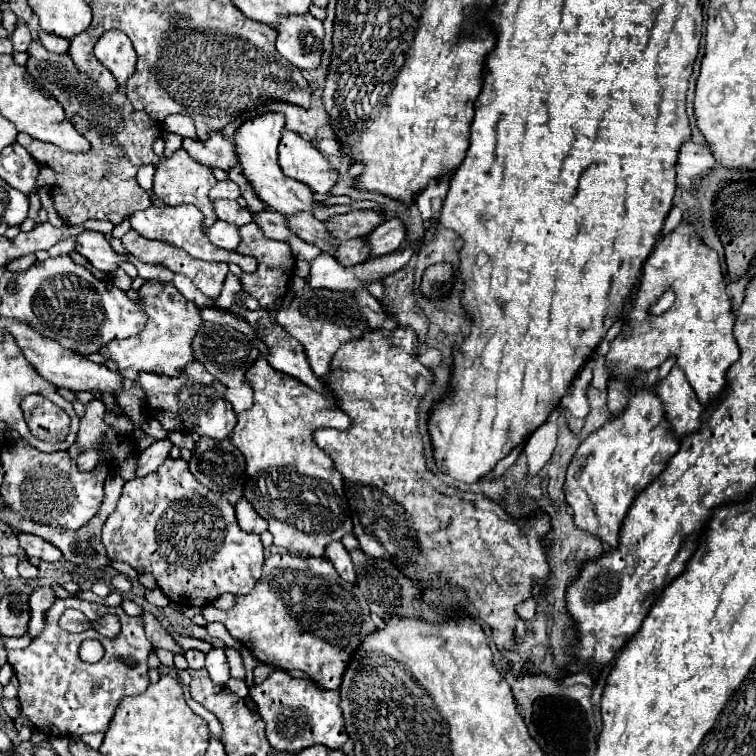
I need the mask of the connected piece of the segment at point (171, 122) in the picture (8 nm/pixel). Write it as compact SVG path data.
M170 115L163 123L170 133L178 134L183 138L191 138L193 140L198 139L193 121L188 115Z

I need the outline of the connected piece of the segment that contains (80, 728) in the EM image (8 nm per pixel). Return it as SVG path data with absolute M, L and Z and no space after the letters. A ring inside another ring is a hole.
M78 597L56 599L46 611L44 631L34 637L34 641L16 651L8 651L8 663L20 679L18 703L20 715L26 717L38 731L46 735L84 735L106 731L110 719L120 703L128 695L140 695L148 687L148 655L152 653L152 643L144 635L142 617L130 617L122 607L106 607L98 603L88 603ZM66 609L80 609L90 621L106 613L116 613L122 623L120 635L110 641L98 631L88 629L84 633L68 633L58 627L58 619ZM84 639L98 639L104 647L104 657L98 663L84 663L78 655L80 643ZM120 657L134 657L136 667L128 667Z

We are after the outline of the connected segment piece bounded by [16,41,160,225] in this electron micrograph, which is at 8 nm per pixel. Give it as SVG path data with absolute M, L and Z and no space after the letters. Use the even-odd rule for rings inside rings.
M32 41L28 47L26 71L34 83L62 103L64 113L68 113L68 121L92 145L92 149L86 153L66 153L24 133L16 137L16 141L26 147L26 151L38 163L54 169L56 183L50 191L62 221L68 221L70 225L82 225L88 219L106 219L118 225L130 213L148 209L152 201L150 195L136 183L136 171L140 165L144 165L144 161L158 161L158 155L152 151L152 143L160 137L160 125L144 111L136 111L124 93L100 91L84 73L74 67L68 53L50 53L38 41Z

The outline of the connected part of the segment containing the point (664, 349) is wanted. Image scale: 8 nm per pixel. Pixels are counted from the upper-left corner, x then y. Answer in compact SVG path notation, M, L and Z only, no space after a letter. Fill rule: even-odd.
M682 221L672 233L664 235L660 243L656 243L654 251L644 263L640 289L636 291L634 307L626 323L632 327L630 339L618 335L614 341L610 341L610 351L606 355L606 361L616 361L616 365L608 363L608 371L612 375L632 381L636 379L638 371L650 371L662 365L670 355L676 355L676 363L684 369L700 403L706 405L724 391L726 371L740 355L732 335L732 305L726 293L718 253L702 243L690 223ZM666 289L676 293L674 305L658 317L648 315L648 307Z

